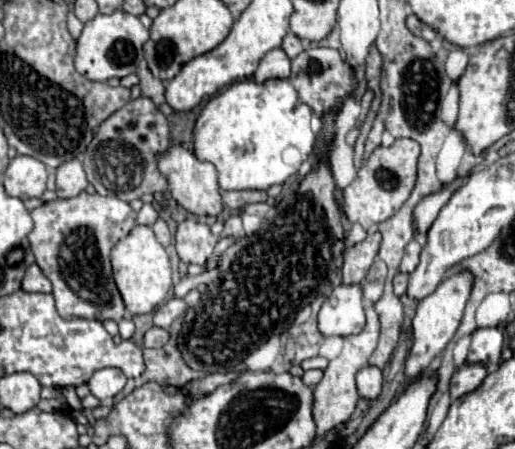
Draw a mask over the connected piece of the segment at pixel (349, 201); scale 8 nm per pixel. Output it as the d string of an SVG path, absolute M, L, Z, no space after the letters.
M395 139L391 147L377 147L367 165L357 171L355 181L343 189L343 211L351 223L359 223L365 231L373 225L387 221L409 199L417 179L419 143L411 139Z

